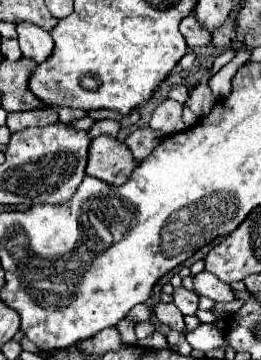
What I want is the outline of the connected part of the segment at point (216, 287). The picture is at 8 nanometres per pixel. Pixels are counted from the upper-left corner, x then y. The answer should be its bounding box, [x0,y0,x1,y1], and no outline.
[194,271,236,303]

